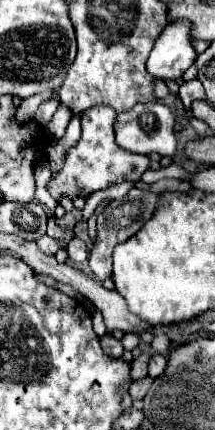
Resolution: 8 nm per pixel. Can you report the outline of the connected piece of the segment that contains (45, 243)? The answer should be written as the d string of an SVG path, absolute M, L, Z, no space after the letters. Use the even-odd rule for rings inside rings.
M44 235L36 242L40 250L46 255L54 256L59 250L59 242L48 235Z

